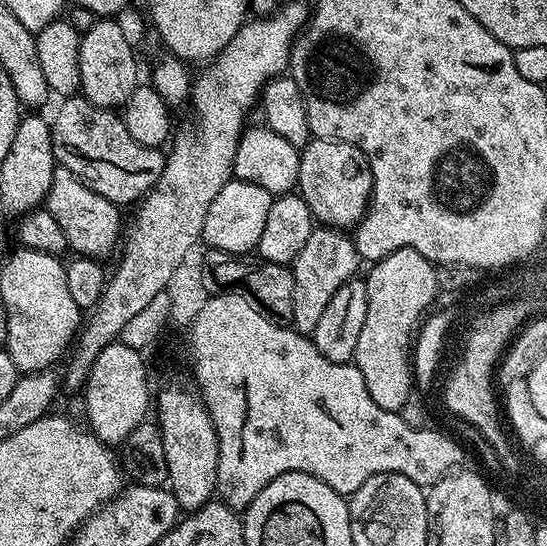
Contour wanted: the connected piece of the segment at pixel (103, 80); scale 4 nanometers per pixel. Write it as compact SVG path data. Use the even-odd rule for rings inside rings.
M99 17L89 30L81 35L81 85L79 91L84 99L88 99L98 107L122 108L123 102L139 86L139 63L135 55L127 51L131 43L123 32L120 20L115 17Z

